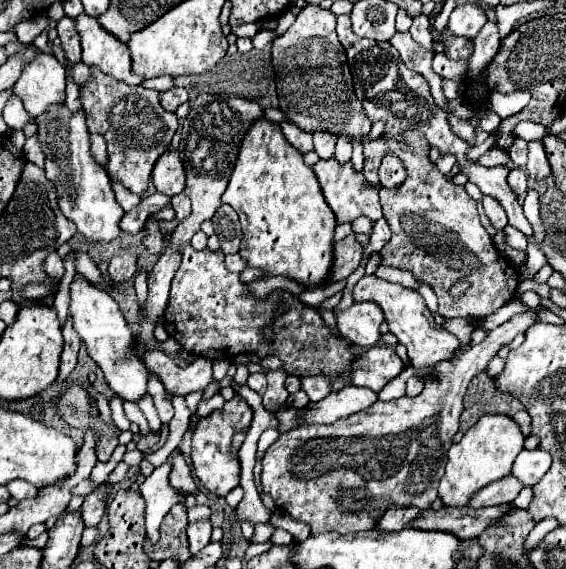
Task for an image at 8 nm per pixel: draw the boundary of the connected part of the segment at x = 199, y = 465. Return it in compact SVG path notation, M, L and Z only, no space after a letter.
M238 395L230 401L226 401L222 409L216 409L208 417L198 419L194 439L192 439L192 463L194 463L196 477L210 493L226 497L234 487L238 487L240 461L238 461L238 453L232 451L232 437L236 431L248 429L250 421L252 421L252 409Z

